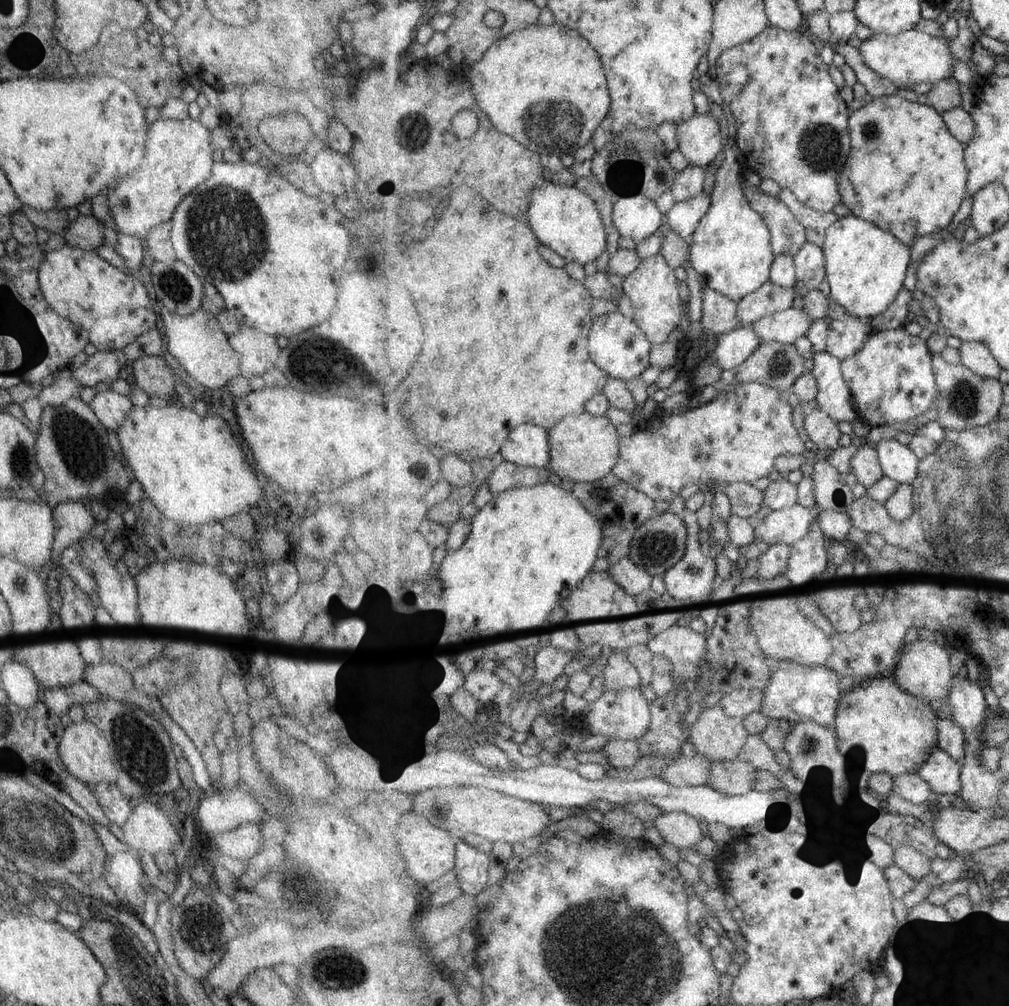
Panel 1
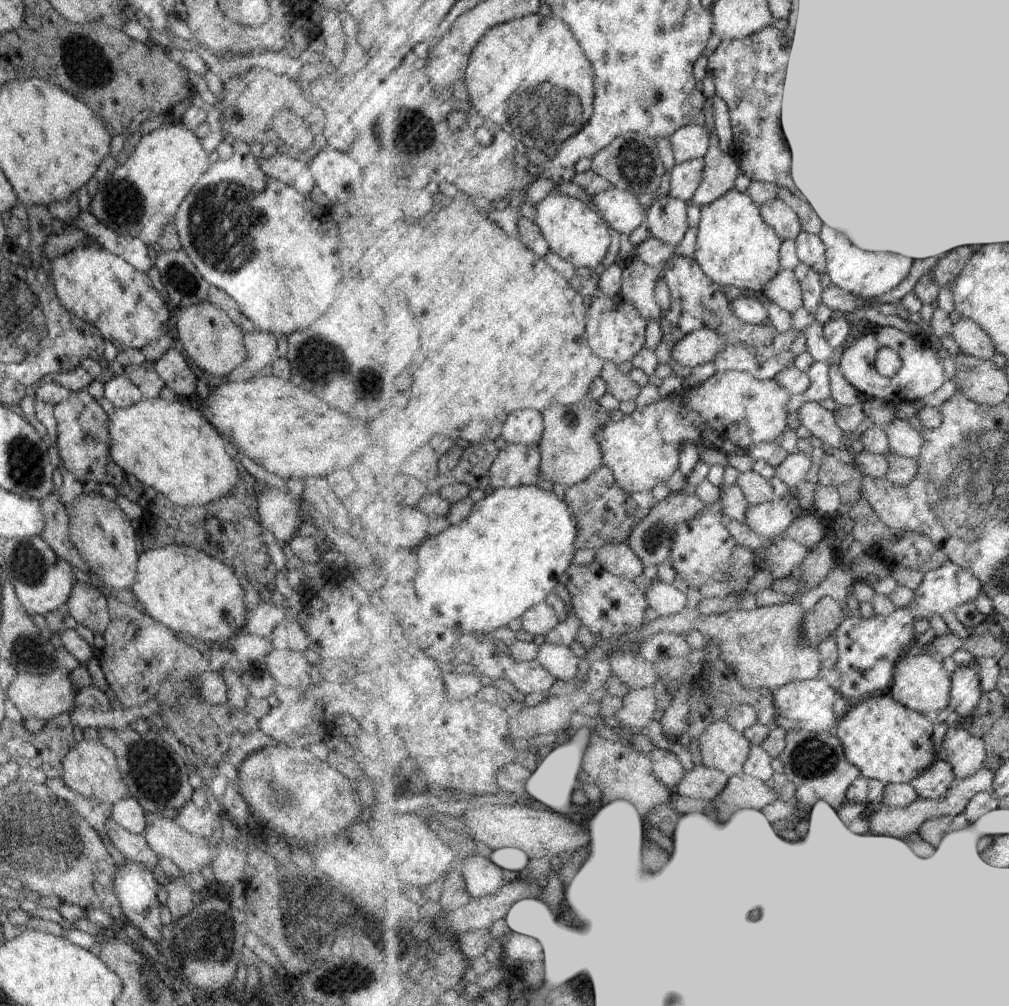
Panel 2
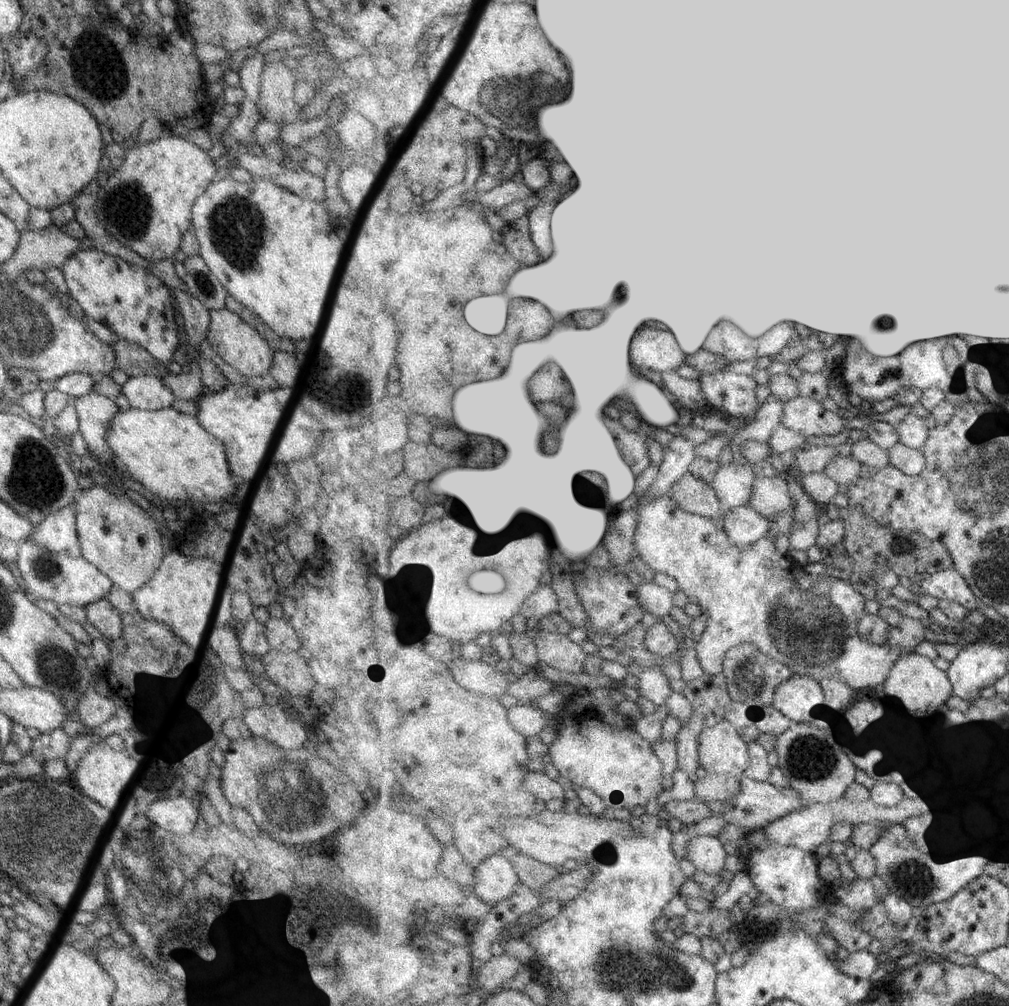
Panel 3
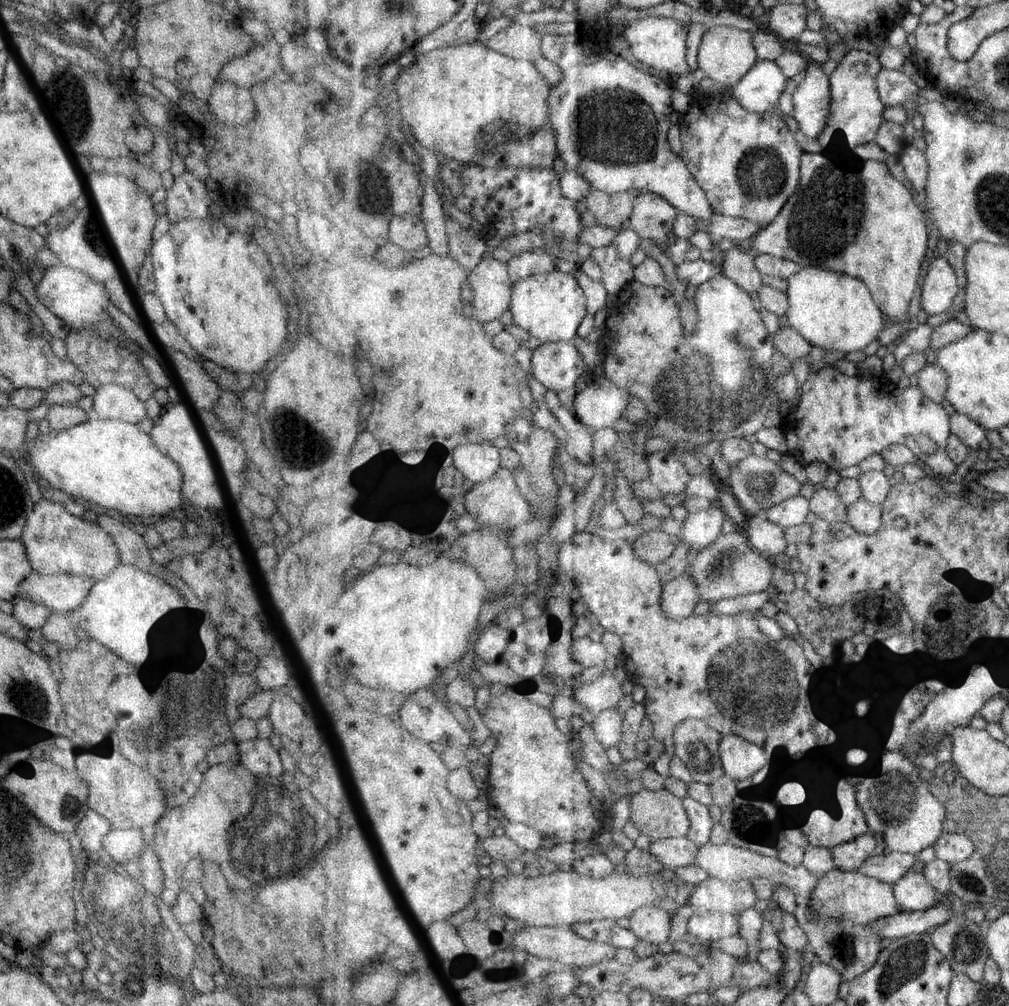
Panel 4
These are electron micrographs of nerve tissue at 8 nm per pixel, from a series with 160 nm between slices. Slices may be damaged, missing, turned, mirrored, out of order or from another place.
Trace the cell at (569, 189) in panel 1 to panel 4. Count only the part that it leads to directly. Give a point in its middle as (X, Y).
(551, 307)

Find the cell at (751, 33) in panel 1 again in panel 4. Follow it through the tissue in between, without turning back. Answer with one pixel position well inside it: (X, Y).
(727, 54)

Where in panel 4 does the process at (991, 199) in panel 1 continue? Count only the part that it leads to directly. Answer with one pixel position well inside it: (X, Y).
(941, 290)

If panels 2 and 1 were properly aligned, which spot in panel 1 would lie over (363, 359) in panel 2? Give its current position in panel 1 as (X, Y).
(363, 365)

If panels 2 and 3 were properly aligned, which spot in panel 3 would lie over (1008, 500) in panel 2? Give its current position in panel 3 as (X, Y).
(1007, 500)

